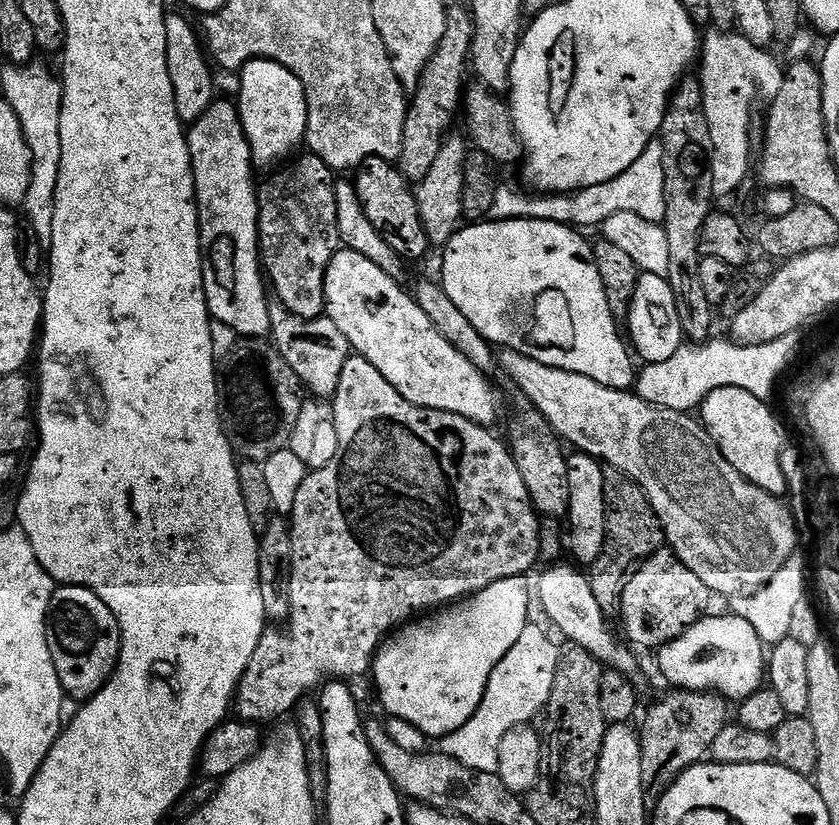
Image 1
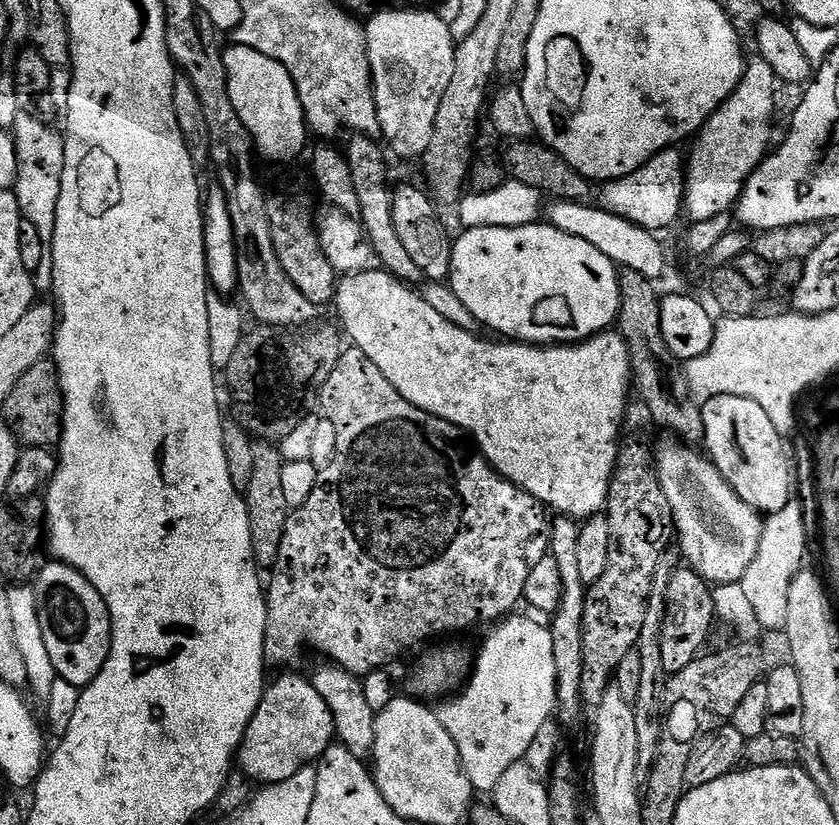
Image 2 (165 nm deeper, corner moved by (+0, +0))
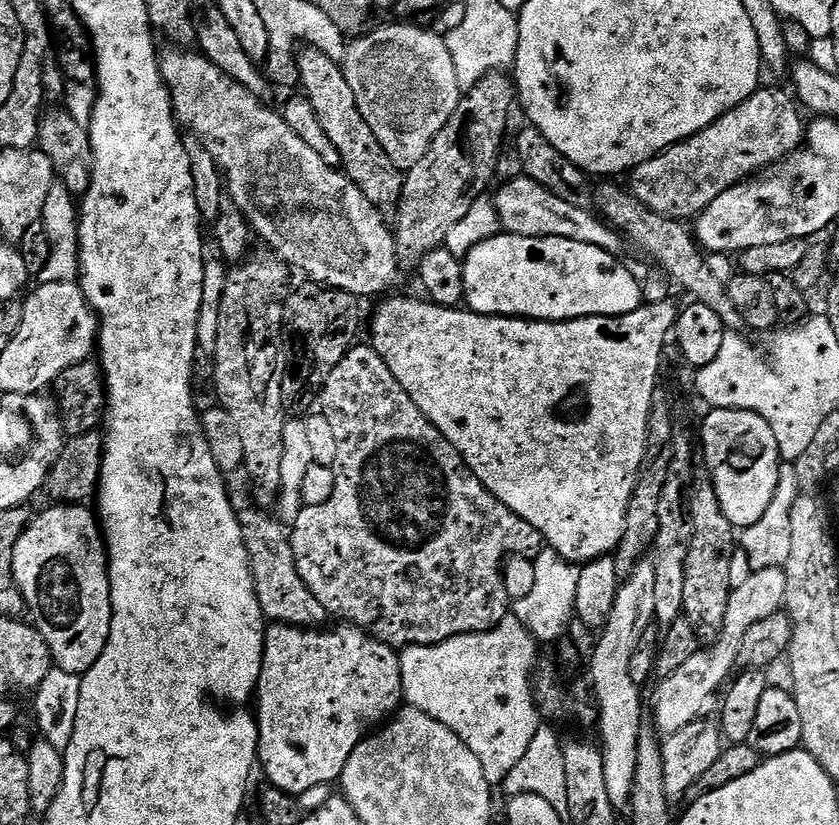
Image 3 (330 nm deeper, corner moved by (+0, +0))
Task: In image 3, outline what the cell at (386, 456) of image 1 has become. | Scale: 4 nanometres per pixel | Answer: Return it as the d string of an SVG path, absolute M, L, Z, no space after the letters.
M357 343L348 351L346 358L342 358L342 362L338 362L338 366L330 370L330 378L326 378L320 390L318 404L319 407L324 407L321 408L322 414L334 429L334 438L338 438L334 494L330 502L322 506L301 507L298 518L290 524L294 562L298 566L298 574L302 574L302 582L310 586L310 594L314 594L314 598L318 598L322 606L326 606L329 617L336 619L337 616L340 619L337 621L351 622L370 630L376 639L397 650L413 648L415 644L441 644L455 636L473 636L476 632L489 632L491 628L498 627L510 615L510 601L504 581L504 561L513 554L535 559L545 547L538 530L534 530L530 522L518 518L514 510L498 502L498 498L494 498L494 494L490 494L490 490L482 486L482 482L472 473L470 466L466 466L462 454L458 454L458 450L454 450L454 446L450 446L445 436L428 421L426 414L422 414L422 410L414 406L410 394L406 394L406 390L398 386L398 378L390 374L390 366L386 366L386 362L382 362L379 354L367 343Z

